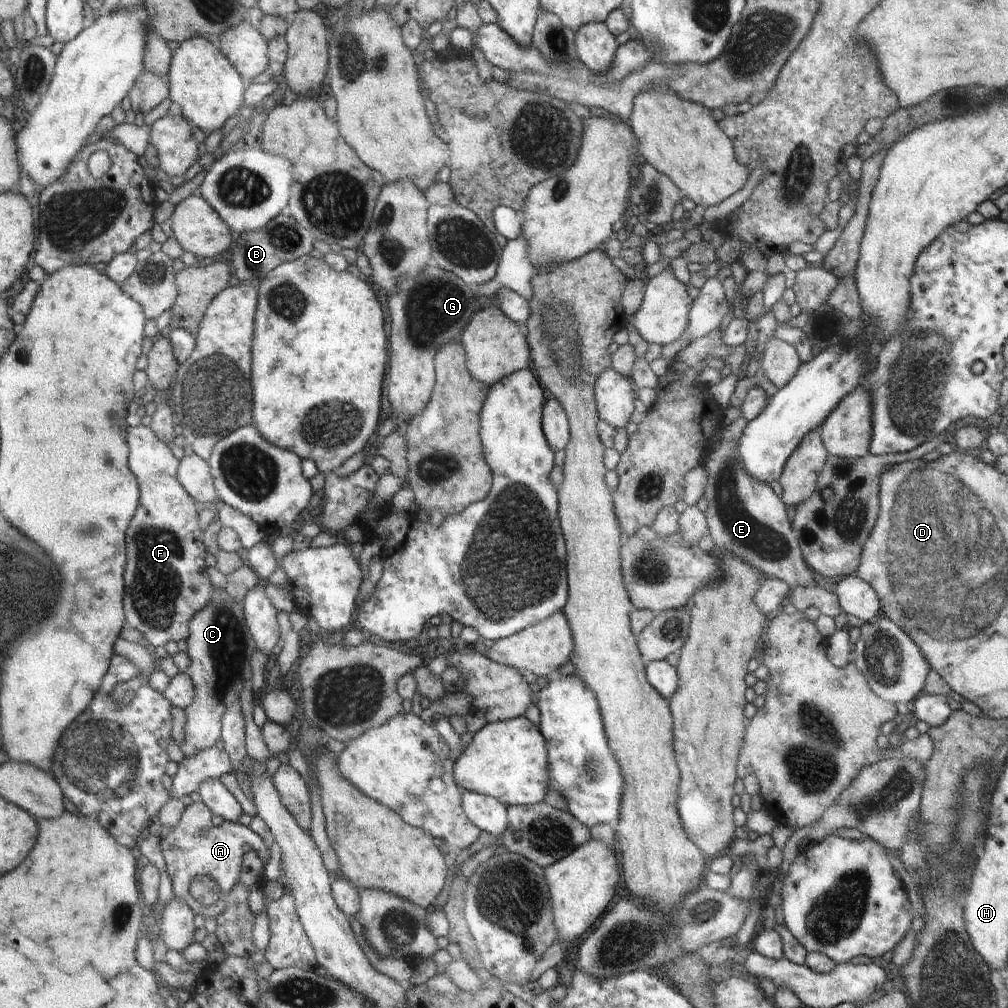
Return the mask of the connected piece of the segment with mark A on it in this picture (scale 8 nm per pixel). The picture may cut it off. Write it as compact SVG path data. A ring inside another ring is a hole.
M196 799L195 803L190 806L186 806L179 822L169 831L161 836L162 855L166 873L172 879L174 894L186 900L186 904L192 908L194 915L202 914L206 919L217 919L226 910L226 902L221 896L226 896L230 890L234 889L234 886L237 886L238 876L242 872L240 864L242 864L242 854L244 854L246 844L252 846L252 850L260 856L263 862L266 863L270 858L269 850L260 836L240 823L219 821L214 812L199 799ZM202 831L206 831L206 835L202 835ZM200 874L212 878L220 889L219 899L210 906L202 905L189 891L192 879Z

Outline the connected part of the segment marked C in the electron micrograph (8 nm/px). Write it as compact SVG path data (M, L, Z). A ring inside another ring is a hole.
M214 590L214 598L201 613L190 621L188 650L190 666L186 674L193 680L194 701L184 708L186 714L185 739L180 745L184 758L194 756L198 750L212 748L220 742L221 719L240 691L252 677L250 661L256 651L250 630L244 622L243 604L232 600L226 590Z

